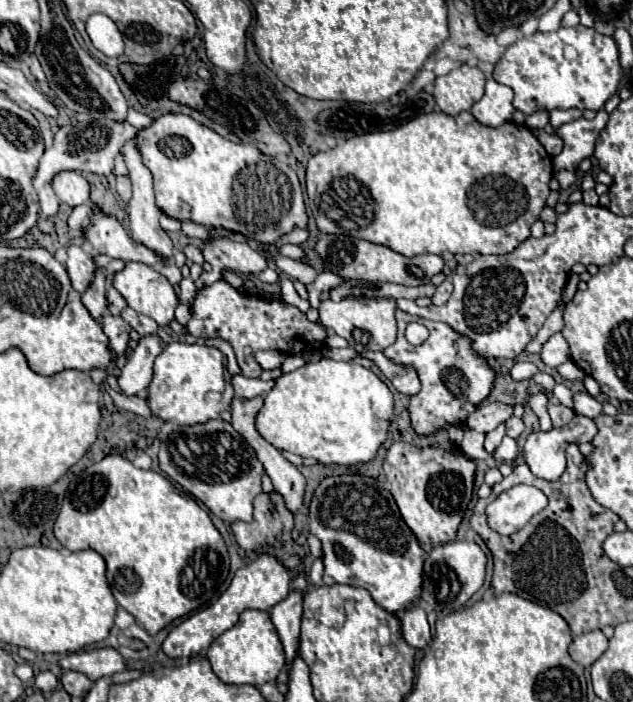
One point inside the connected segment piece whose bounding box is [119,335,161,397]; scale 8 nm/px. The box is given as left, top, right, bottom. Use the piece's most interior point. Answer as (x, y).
(136, 375)

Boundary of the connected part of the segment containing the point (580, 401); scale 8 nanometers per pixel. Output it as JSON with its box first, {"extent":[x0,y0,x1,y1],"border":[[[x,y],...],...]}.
{"extent":[573,393,603,417],"border":[[[575,393],[573,407],[575,407],[575,413],[585,415],[585,417],[597,417],[603,413],[601,403],[595,397],[591,397],[589,393]]]}

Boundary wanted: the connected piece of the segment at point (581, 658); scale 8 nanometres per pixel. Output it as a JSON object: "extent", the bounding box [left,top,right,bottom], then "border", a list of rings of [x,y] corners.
{"extent":[569,629,607,667],"border":[[[601,629],[583,633],[579,637],[573,637],[573,643],[569,645],[569,655],[573,661],[577,661],[583,667],[589,667],[601,653],[607,649],[607,637]]]}

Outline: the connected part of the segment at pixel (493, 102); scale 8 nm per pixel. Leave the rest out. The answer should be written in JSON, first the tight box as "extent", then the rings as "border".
{"extent":[471,79,513,127],"border":[[[489,79],[485,85],[485,95],[471,107],[471,113],[479,123],[489,127],[511,121],[513,89],[497,83],[495,79]]]}

